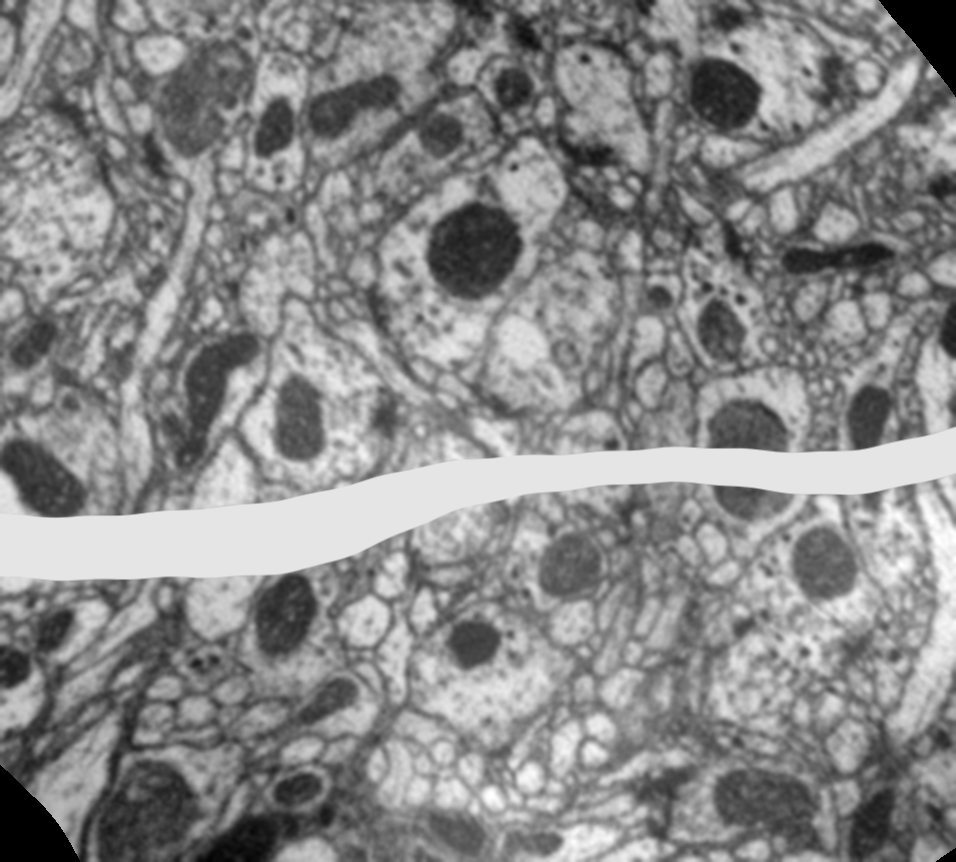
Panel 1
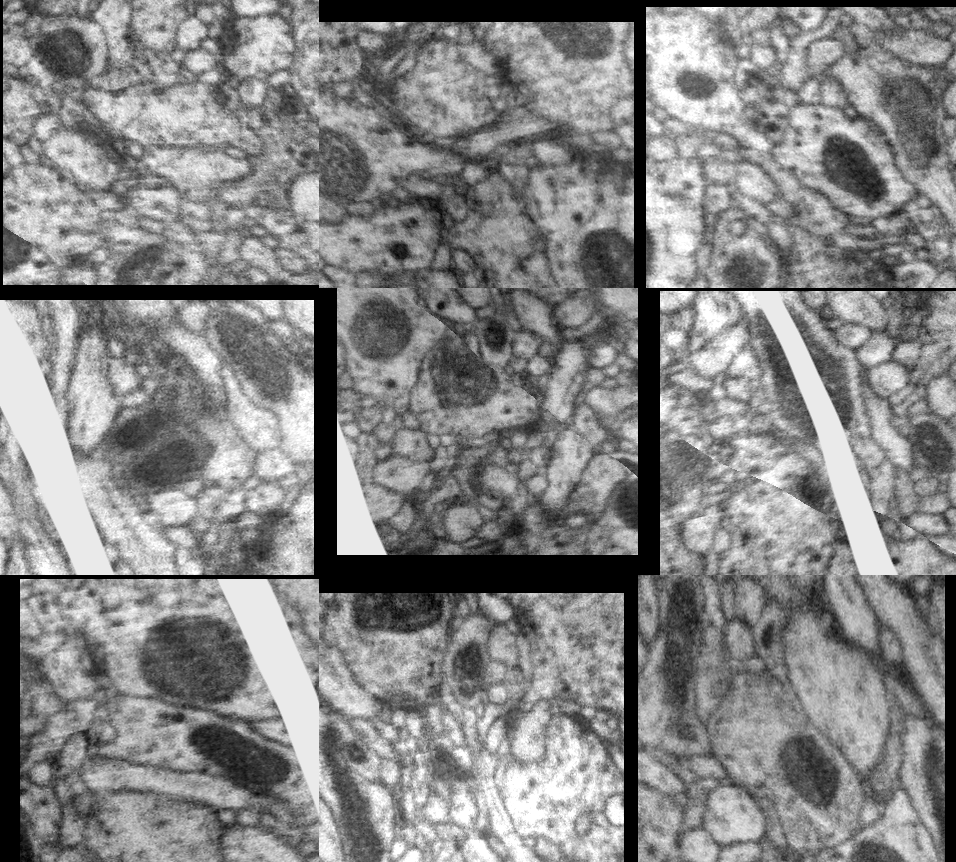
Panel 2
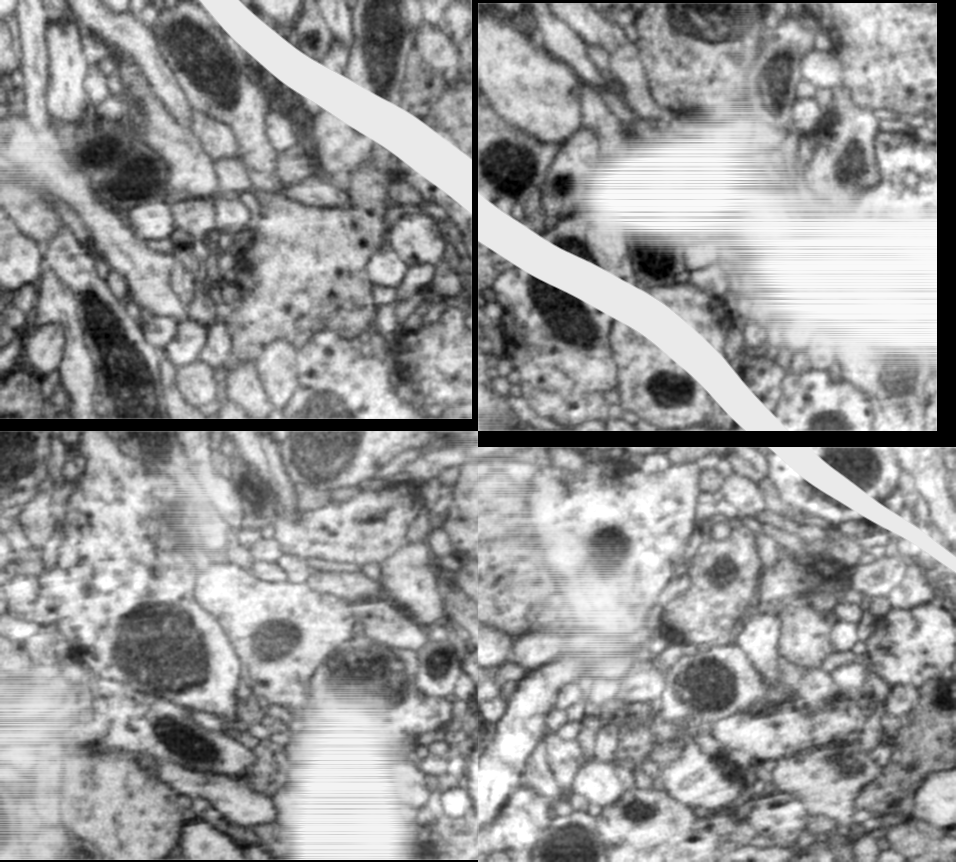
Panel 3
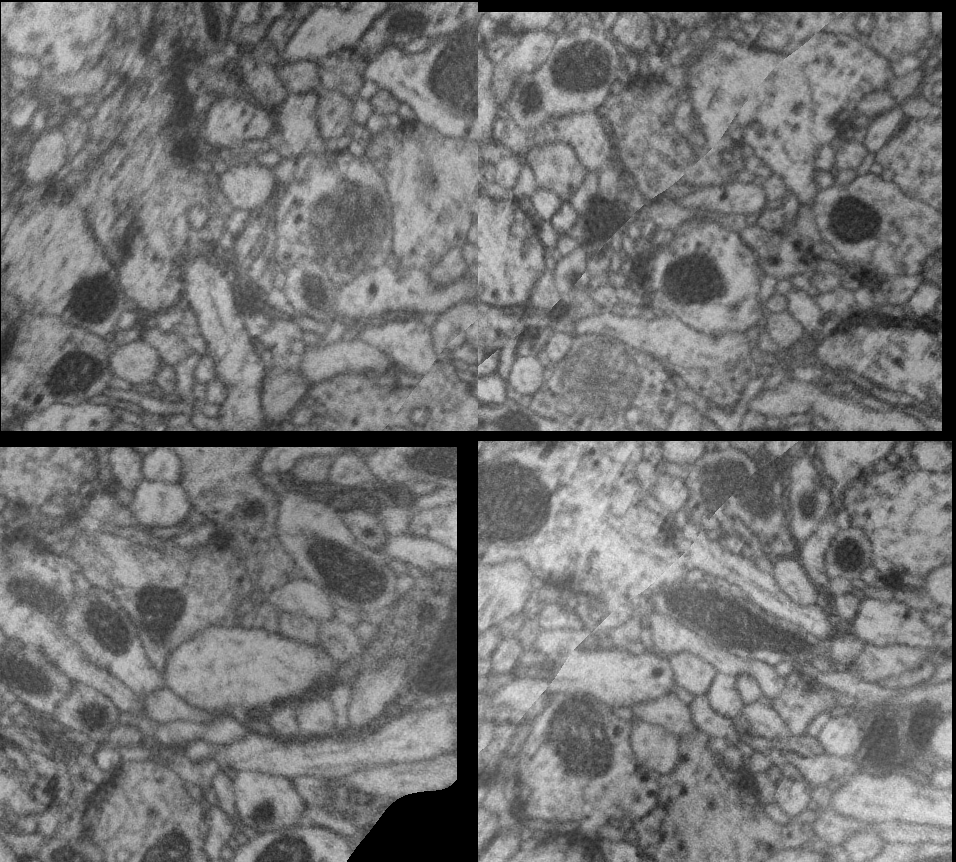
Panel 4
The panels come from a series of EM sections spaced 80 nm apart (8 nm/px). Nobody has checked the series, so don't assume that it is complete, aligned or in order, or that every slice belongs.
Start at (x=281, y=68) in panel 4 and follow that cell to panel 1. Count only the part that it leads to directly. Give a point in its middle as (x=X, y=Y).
(x=878, y=304)

